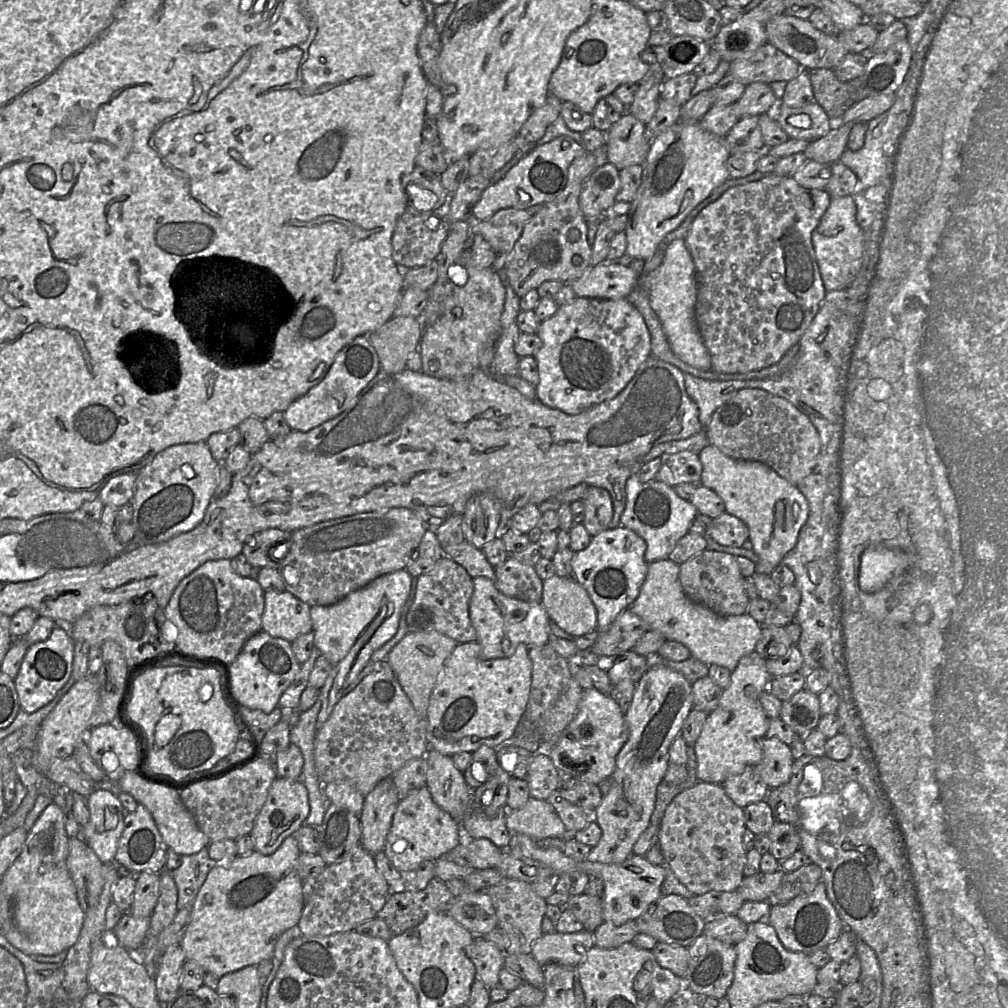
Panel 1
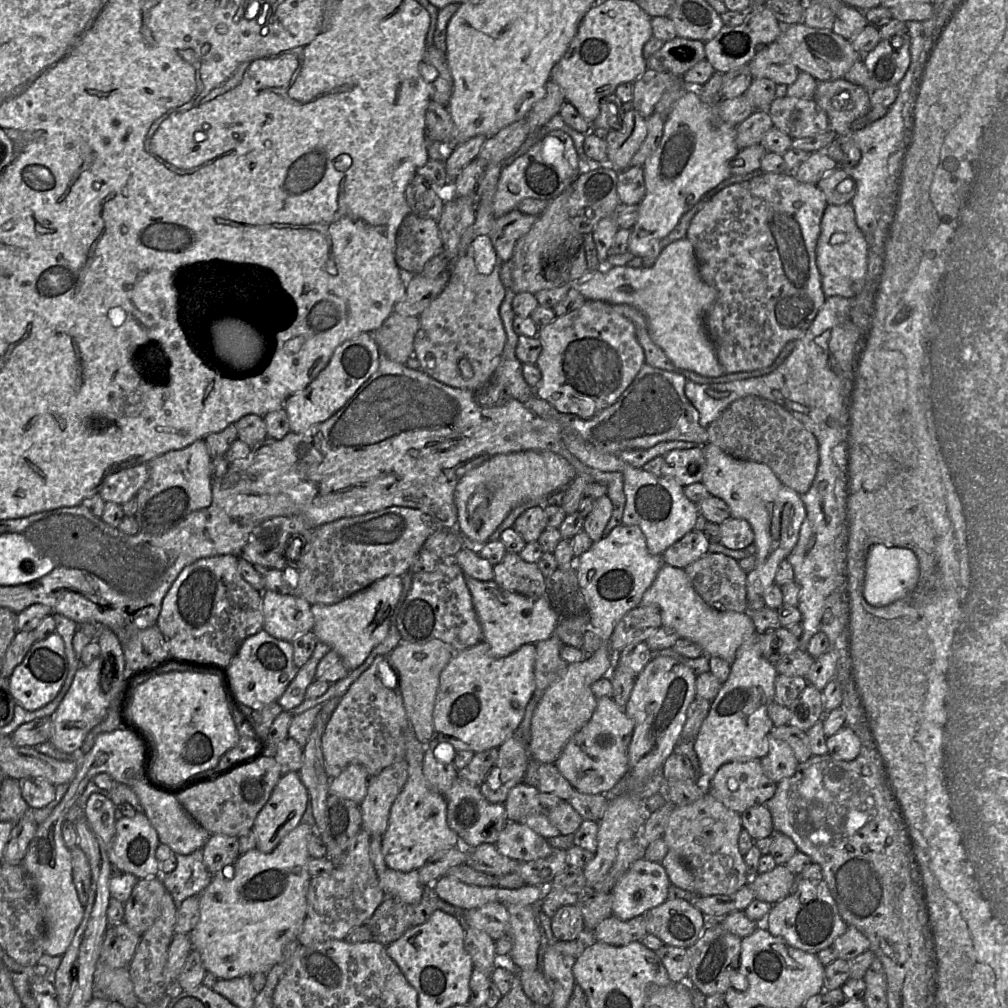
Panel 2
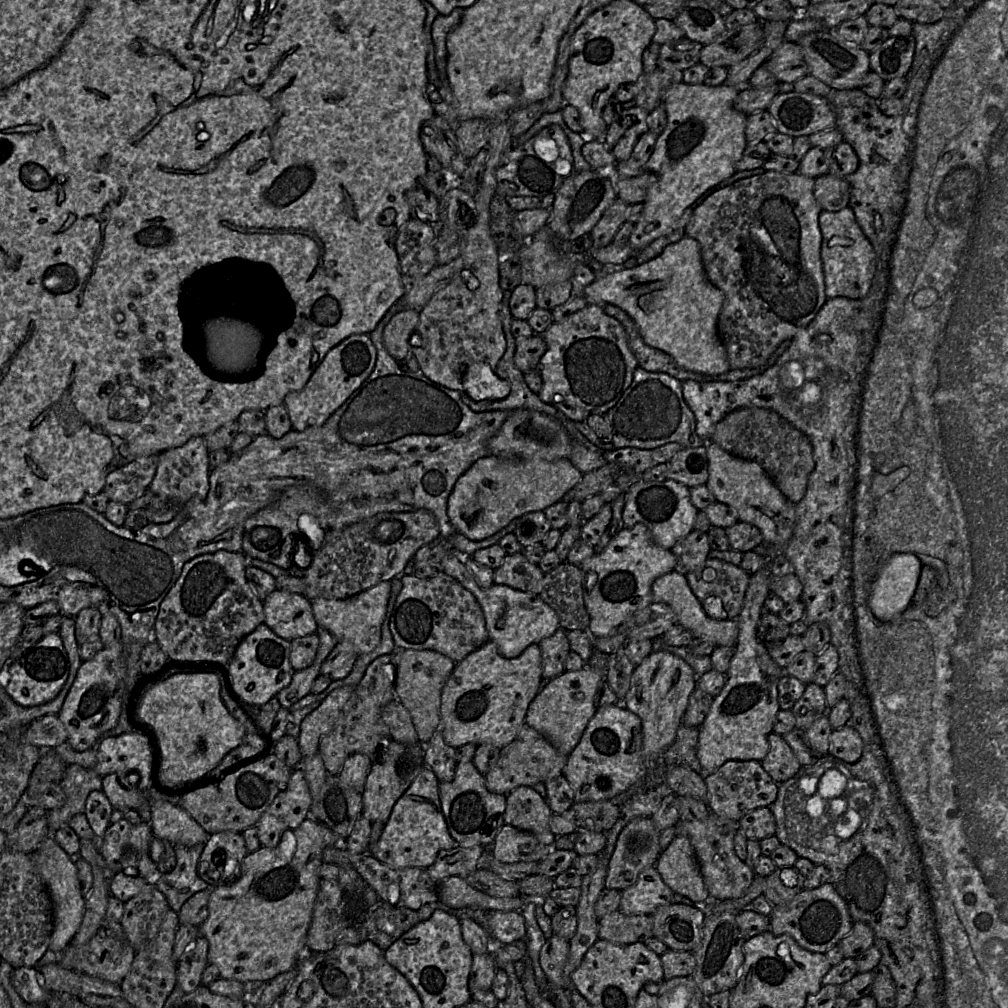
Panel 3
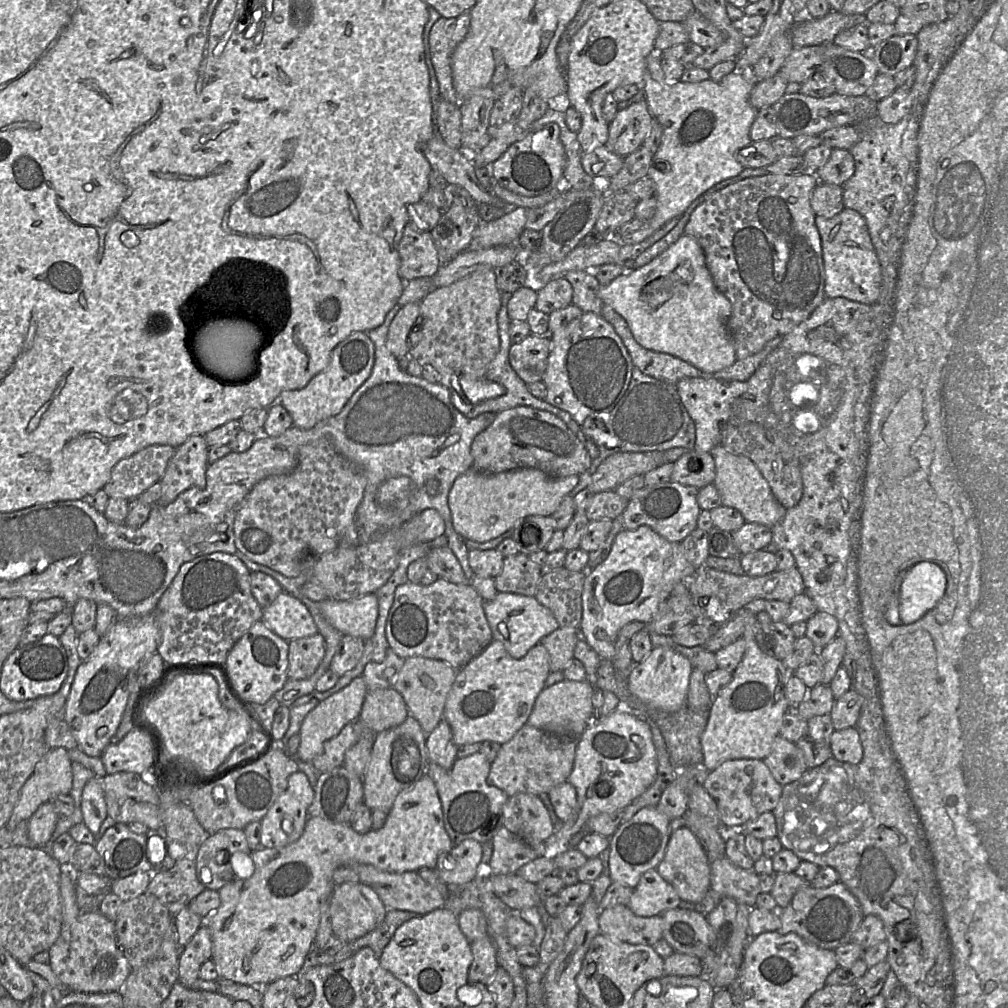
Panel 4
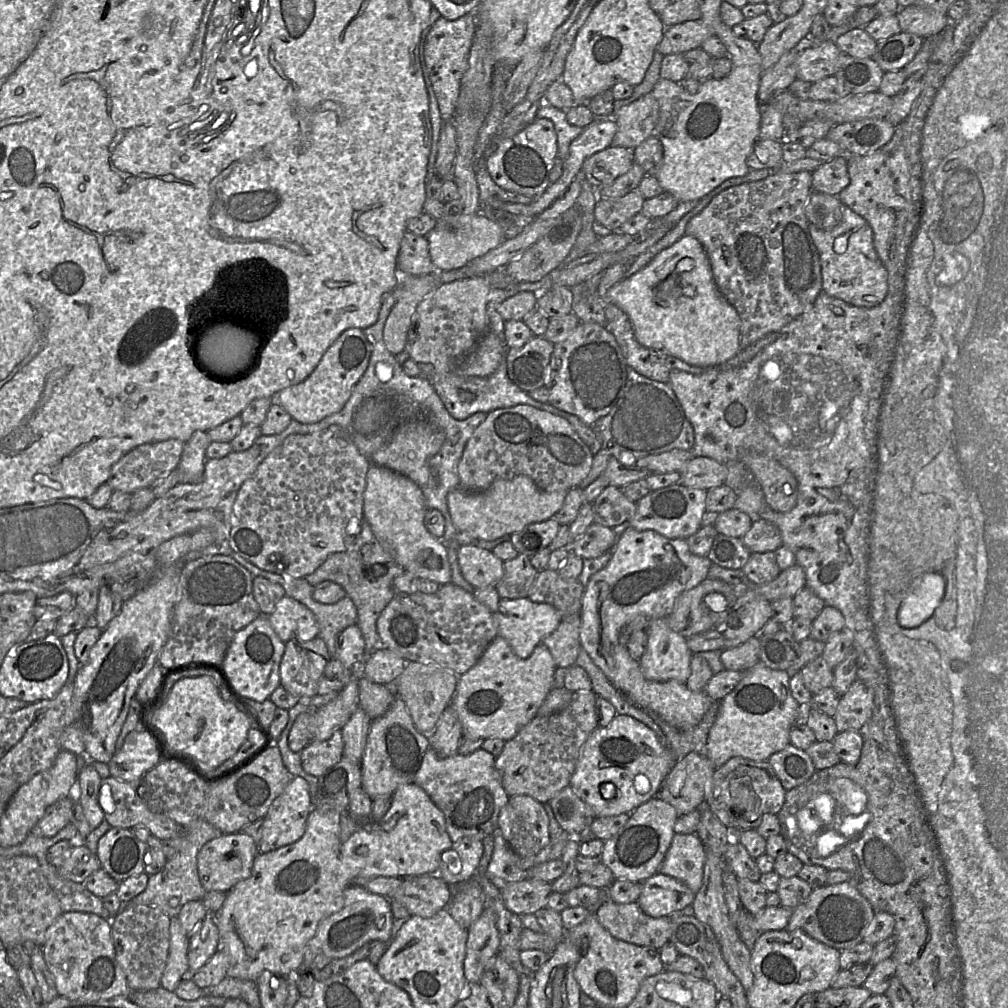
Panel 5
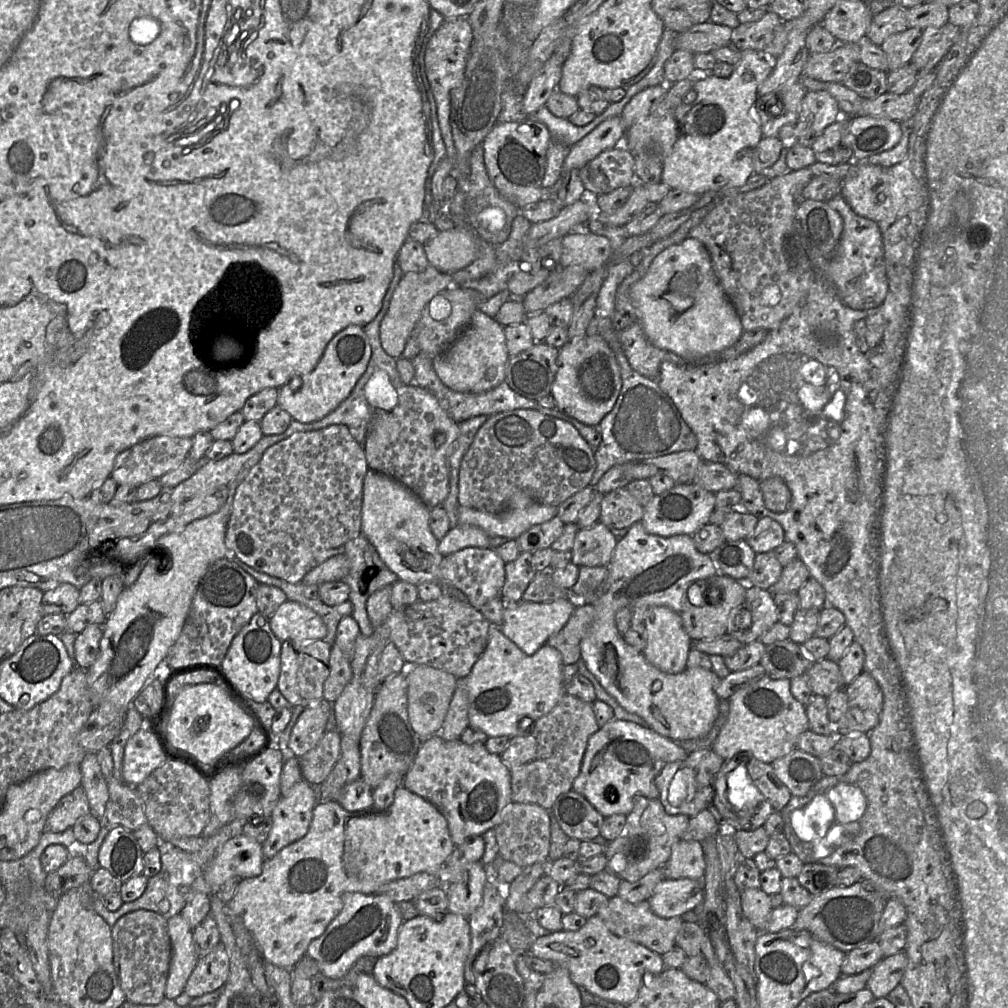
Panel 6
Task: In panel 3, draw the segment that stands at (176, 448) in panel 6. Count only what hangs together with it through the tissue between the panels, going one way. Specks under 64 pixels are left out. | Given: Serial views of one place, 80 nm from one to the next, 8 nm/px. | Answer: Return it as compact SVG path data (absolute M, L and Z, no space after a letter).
M159 454L143 456L110 472L103 492L110 501L128 505L149 487L155 476L158 460Z

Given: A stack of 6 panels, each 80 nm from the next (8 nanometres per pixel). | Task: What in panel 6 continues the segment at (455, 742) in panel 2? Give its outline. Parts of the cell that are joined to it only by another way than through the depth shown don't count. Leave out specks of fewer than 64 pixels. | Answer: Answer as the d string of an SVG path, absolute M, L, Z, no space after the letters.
M490 626L485 650L464 678L468 691L469 726L483 731L488 737L513 738L528 734L533 722L549 713L565 695L563 667L562 655L554 647L544 644L534 654L527 655L499 627Z

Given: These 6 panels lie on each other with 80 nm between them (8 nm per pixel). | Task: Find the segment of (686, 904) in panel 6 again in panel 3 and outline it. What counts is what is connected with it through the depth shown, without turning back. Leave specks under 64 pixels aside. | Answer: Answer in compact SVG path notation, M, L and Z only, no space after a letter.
M651 866L633 885L621 890L619 910L627 915L652 915L659 907L671 904L673 895L656 867Z

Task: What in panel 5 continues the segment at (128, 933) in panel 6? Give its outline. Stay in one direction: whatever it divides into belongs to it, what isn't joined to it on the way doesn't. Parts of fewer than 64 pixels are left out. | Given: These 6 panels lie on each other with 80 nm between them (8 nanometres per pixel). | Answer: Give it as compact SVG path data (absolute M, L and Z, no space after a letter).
M129 904L111 920L116 959L123 969L131 991L161 987L170 946L170 917L157 907Z

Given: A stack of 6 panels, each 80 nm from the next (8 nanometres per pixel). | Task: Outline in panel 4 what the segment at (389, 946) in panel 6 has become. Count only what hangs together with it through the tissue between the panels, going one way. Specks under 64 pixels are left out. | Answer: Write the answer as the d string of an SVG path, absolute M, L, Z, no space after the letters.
M362 881L336 885L329 909L333 933L345 942L375 929L387 912L378 894Z

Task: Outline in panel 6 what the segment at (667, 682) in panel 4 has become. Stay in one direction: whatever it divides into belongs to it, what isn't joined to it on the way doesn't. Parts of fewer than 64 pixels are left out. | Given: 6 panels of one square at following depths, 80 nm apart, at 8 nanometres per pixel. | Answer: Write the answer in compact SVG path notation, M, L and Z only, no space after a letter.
M652 606L647 609L643 624L646 631L645 659L658 670L677 674L687 668L687 659L693 641L684 630L680 613L665 606Z

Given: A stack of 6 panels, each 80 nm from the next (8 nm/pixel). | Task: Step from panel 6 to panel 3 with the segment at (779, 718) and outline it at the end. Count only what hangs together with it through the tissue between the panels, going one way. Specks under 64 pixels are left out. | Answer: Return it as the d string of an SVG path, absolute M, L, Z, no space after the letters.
M769 565L750 575L742 609L736 618L738 638L735 653L731 659L727 681L721 692L714 698L710 711L700 726L697 757L704 772L710 775L729 760L762 761L768 754L768 736L773 726L778 704L778 682L784 675L781 668L770 657L766 646L757 637L757 625L764 608L773 576Z

